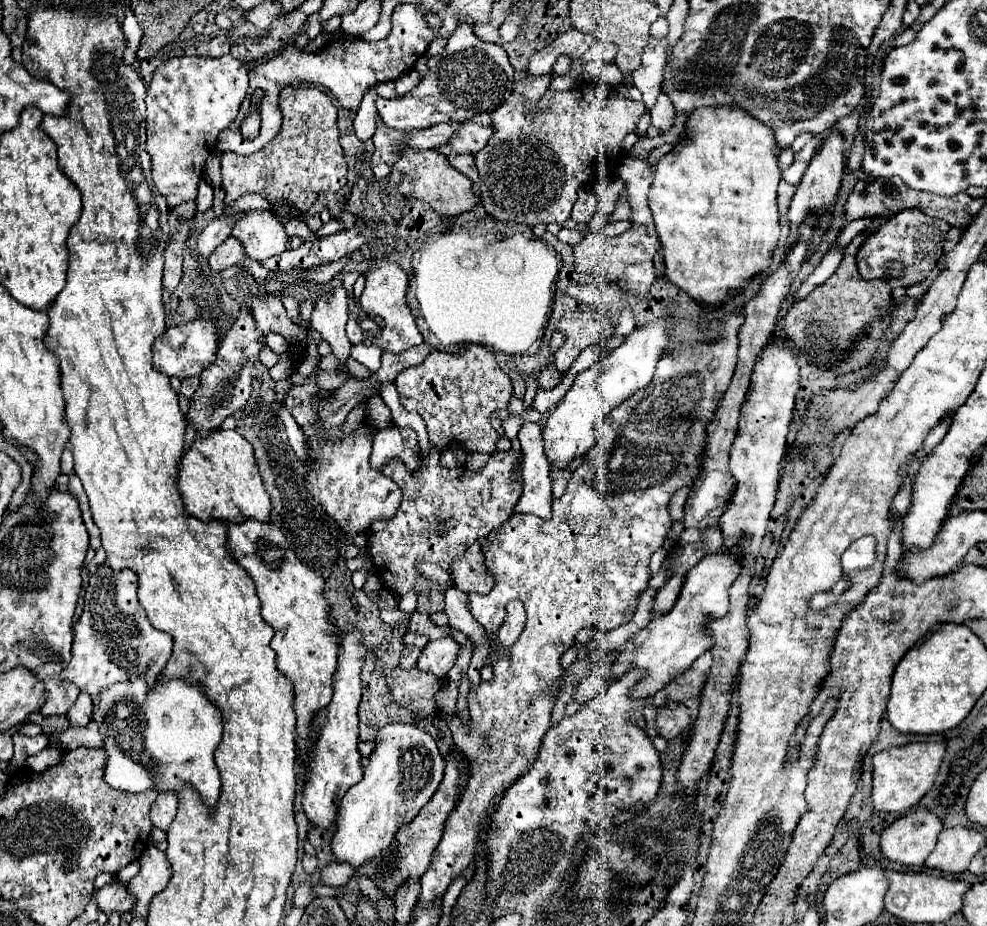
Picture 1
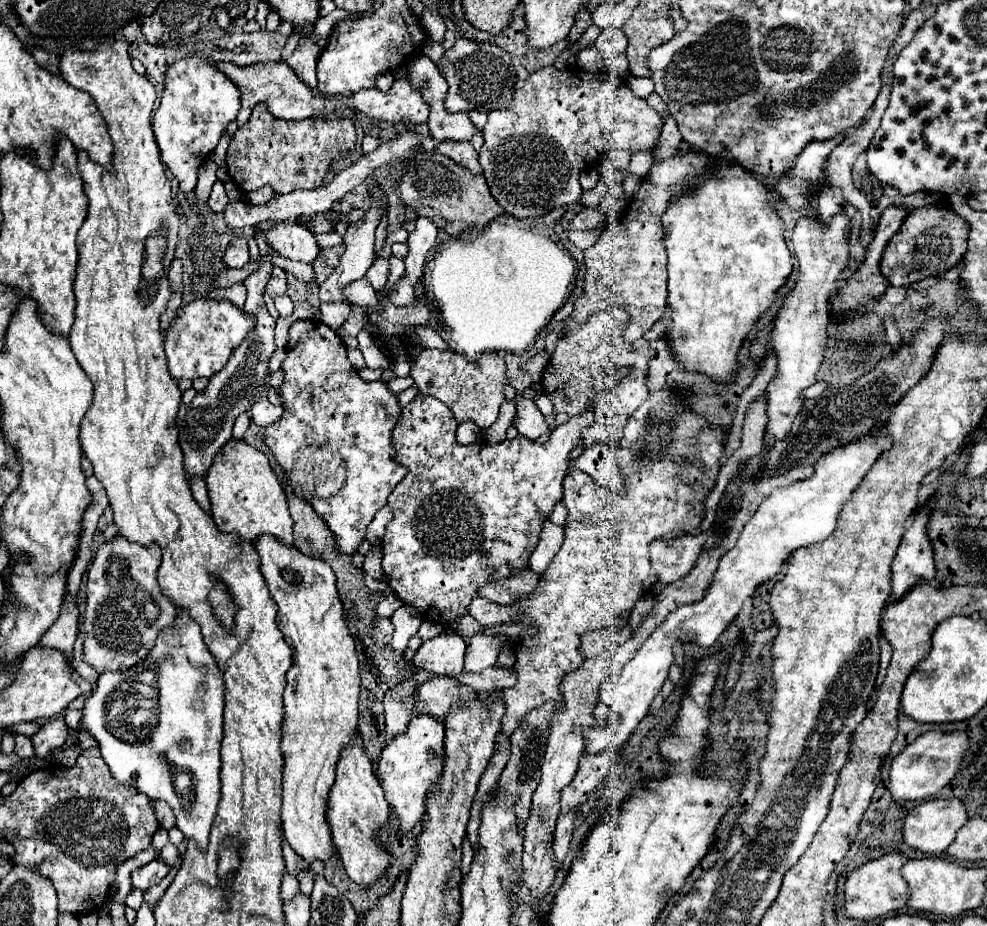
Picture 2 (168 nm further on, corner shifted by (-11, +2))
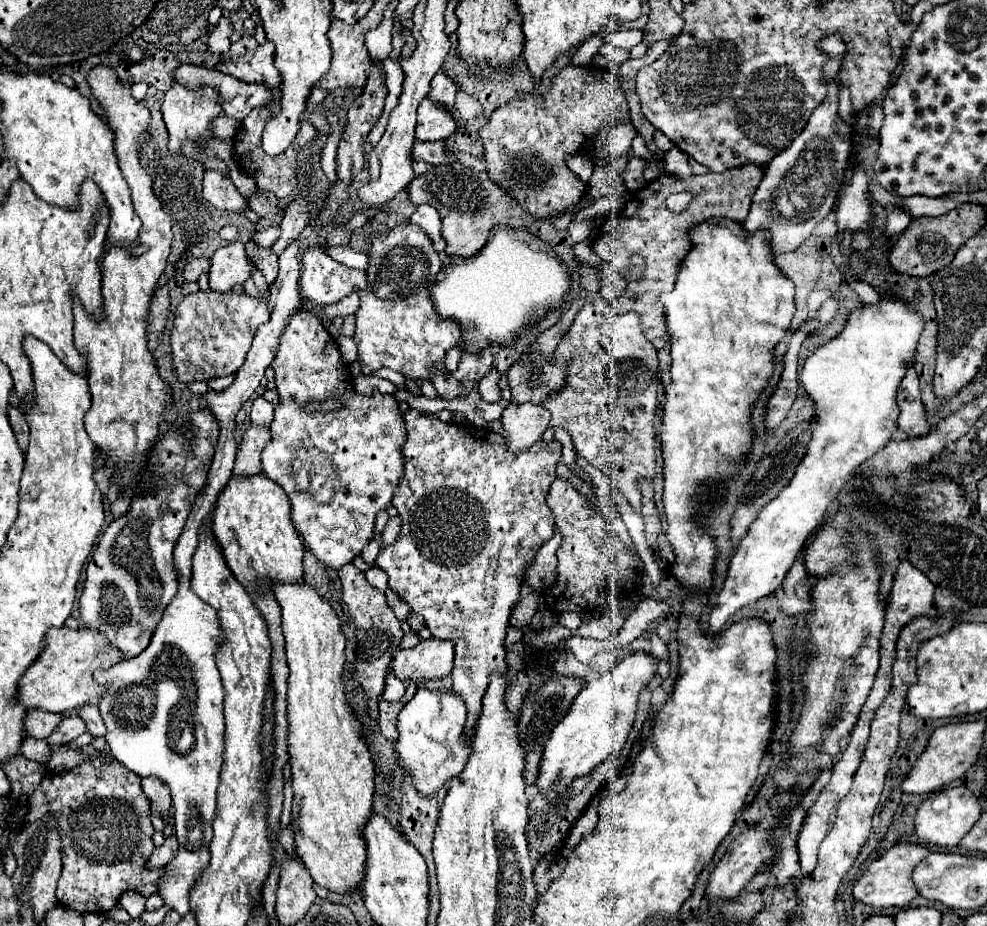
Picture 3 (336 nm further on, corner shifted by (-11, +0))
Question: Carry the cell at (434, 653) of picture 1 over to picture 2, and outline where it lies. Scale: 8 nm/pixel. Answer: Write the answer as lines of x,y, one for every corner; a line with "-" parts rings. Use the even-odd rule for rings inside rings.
442,632
418,648
414,654
414,664
416,668
422,668
436,676
458,676
464,670
464,652
466,640
462,636

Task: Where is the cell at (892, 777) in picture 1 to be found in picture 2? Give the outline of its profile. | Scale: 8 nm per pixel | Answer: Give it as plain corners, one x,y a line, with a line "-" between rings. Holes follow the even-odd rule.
924,732
920,738
916,738
912,744
904,748
896,758
892,758
890,764
890,794
898,800
908,802
924,802
936,796
958,772
958,766
962,762
962,756
968,748
968,734
966,732

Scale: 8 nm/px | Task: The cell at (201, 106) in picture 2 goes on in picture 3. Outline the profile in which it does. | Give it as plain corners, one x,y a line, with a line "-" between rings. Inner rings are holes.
174,84
174,86
166,92
166,96
164,96
162,114
164,114
164,122
166,122
166,128
168,128
168,134
170,134
168,148
170,148
170,152
178,154
184,140
200,142
200,140
208,140
208,138
210,138
210,136
208,136
210,122
214,120
214,116
222,114
222,108
220,108
218,96
214,94
212,88
204,86
204,88
198,88
198,90
186,90
184,86

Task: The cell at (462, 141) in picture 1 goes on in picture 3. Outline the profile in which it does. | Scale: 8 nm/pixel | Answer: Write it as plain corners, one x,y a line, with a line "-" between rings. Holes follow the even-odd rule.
424,98
418,106
418,124
416,138
418,140
444,140
456,134
456,122
442,106

